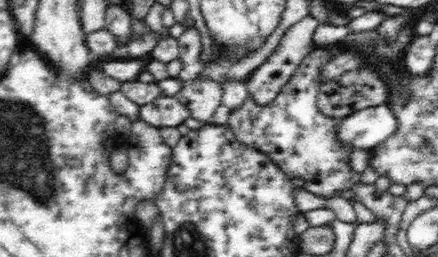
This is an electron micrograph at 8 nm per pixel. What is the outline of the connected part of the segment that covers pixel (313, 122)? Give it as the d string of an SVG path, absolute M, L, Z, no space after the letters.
M337 45L313 49L301 59L301 65L293 71L293 77L281 87L279 95L269 105L257 105L247 97L239 109L231 111L228 123L237 141L267 154L287 176L303 179L307 191L323 198L332 198L337 191L348 190L360 182L360 174L349 167L352 147L342 145L336 139L340 119L321 113L316 100L320 69L337 55Z

